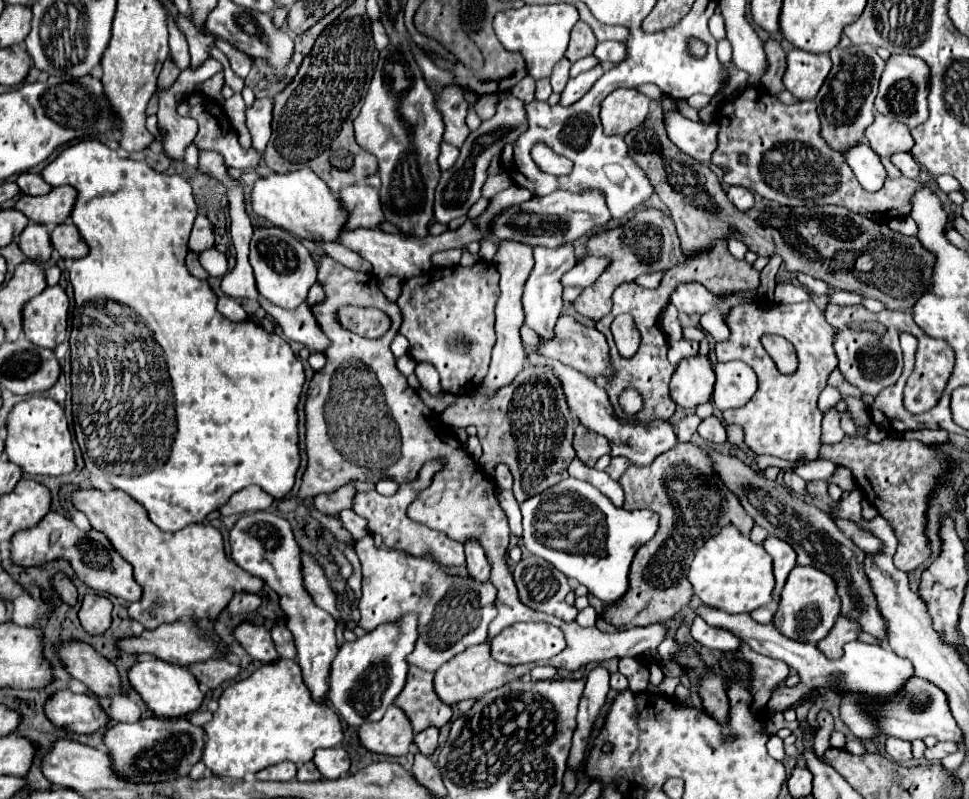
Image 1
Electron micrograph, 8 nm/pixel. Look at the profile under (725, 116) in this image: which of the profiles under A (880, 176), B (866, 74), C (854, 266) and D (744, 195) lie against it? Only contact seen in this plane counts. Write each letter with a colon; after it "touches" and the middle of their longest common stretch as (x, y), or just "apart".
A: touches (859, 181)
B: touches (820, 132)
C: touches (824, 204)
D: touches (745, 188)

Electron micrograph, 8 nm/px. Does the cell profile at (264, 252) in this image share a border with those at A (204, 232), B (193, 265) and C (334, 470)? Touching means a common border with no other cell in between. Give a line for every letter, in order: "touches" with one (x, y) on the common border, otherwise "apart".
A: apart
B: apart
C: touches (316, 272)

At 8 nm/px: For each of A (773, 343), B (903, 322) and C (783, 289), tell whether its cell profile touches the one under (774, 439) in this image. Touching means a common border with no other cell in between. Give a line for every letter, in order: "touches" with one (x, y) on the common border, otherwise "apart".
A: touches (771, 356)
B: touches (834, 337)
C: touches (792, 303)

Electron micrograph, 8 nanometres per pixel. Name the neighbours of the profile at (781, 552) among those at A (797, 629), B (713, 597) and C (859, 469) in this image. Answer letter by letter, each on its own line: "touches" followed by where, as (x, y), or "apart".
A: touches (784, 584)
B: touches (772, 571)
C: apart

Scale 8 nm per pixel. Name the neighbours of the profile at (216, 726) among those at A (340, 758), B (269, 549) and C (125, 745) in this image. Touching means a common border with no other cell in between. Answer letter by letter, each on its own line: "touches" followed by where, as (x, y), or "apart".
A: touches (323, 747)
B: touches (307, 686)
C: touches (204, 742)

